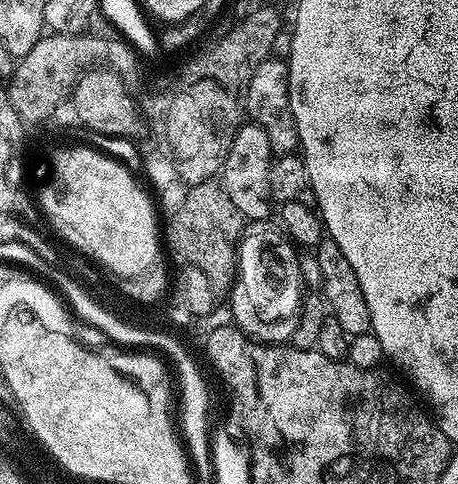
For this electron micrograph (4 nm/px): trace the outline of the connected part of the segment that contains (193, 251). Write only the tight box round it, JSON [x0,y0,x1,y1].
[163,181,246,293]

